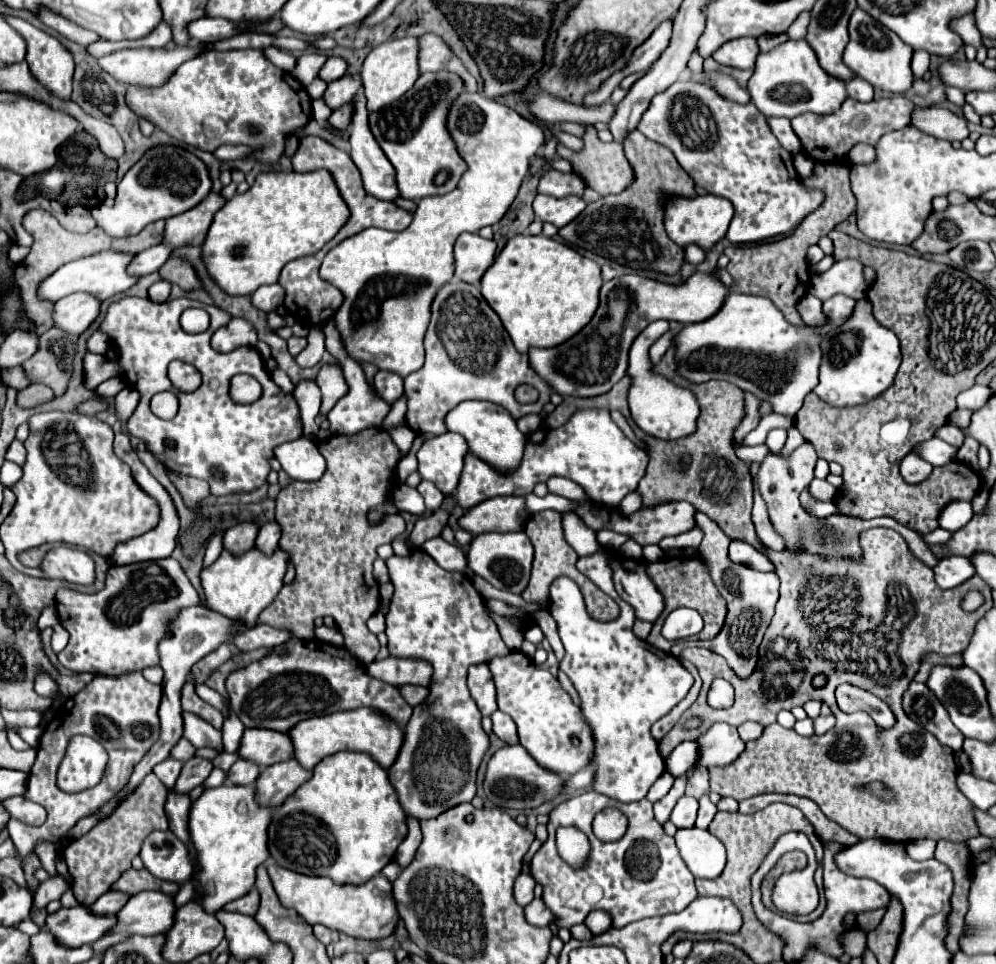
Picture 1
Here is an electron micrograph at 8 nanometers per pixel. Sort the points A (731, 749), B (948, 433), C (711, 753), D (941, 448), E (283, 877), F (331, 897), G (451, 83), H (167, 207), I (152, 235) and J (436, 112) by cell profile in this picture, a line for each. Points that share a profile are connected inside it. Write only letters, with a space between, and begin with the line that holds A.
A C
B
D
E F
G J
H
I

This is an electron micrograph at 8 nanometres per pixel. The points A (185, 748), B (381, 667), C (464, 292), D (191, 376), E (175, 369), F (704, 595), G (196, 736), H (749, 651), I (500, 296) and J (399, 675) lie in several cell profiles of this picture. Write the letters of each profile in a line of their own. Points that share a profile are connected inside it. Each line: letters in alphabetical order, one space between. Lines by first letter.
A
B J
C
D E
F
G
H
I

